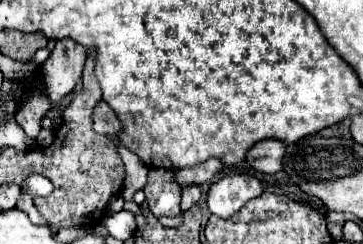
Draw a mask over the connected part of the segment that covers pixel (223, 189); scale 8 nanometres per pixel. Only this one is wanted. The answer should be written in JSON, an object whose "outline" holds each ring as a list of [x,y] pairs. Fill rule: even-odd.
{"outline":[[[227,175],[211,185],[207,205],[213,215],[227,219],[229,215],[235,215],[247,201],[251,201],[253,197],[259,197],[261,193],[263,193],[263,187],[257,177]]]}

